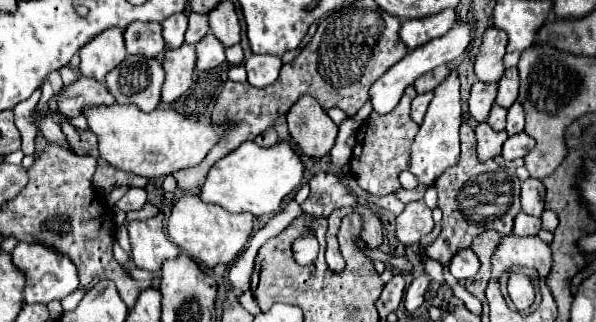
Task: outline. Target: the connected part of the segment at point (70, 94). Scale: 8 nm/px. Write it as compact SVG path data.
M79 77L67 91L57 93L51 101L51 113L59 111L67 117L77 117L83 113L85 107L97 107L97 105L113 105L115 99L109 95L107 87L95 79Z

